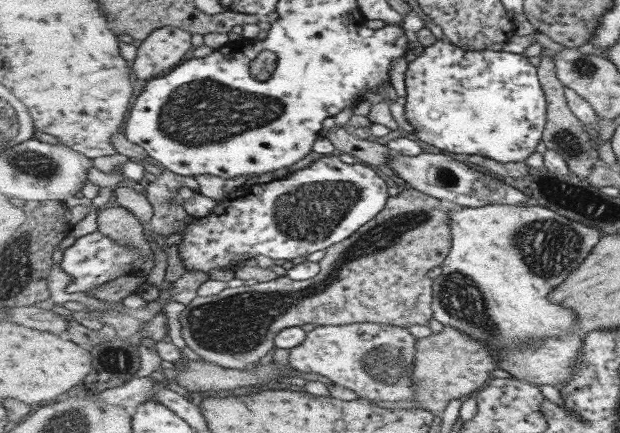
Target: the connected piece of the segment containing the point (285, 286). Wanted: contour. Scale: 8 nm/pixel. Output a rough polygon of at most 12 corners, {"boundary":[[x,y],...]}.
{"boundary":[[418,189],[288,276],[195,297],[181,335],[244,370],[289,327],[430,325],[450,205]]}

